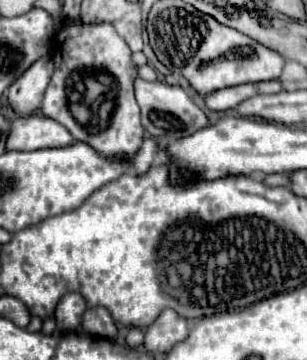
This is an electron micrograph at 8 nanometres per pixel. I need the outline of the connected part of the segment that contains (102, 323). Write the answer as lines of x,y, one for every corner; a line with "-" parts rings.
95,306
95,308
87,308
83,314
83,330
87,330
89,334
95,334
99,338
107,338
113,340
117,336
117,326
109,314
107,308
103,306

